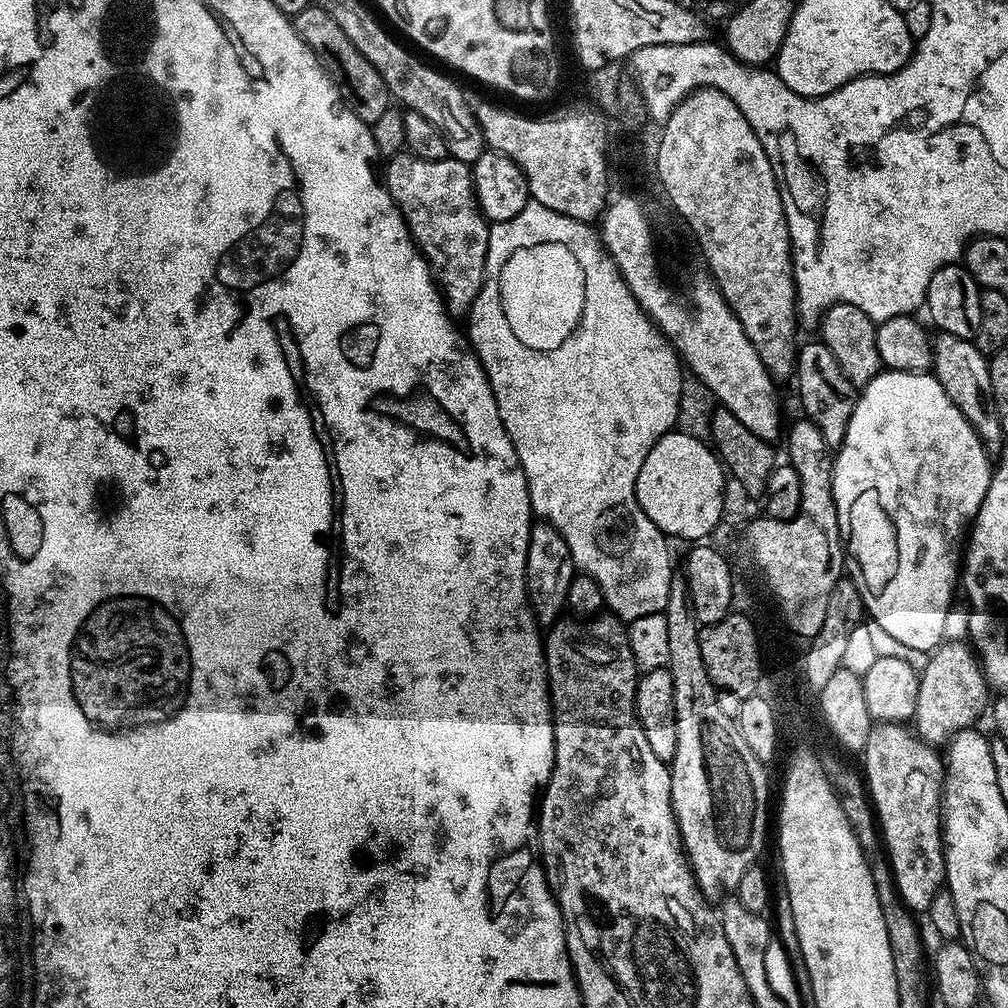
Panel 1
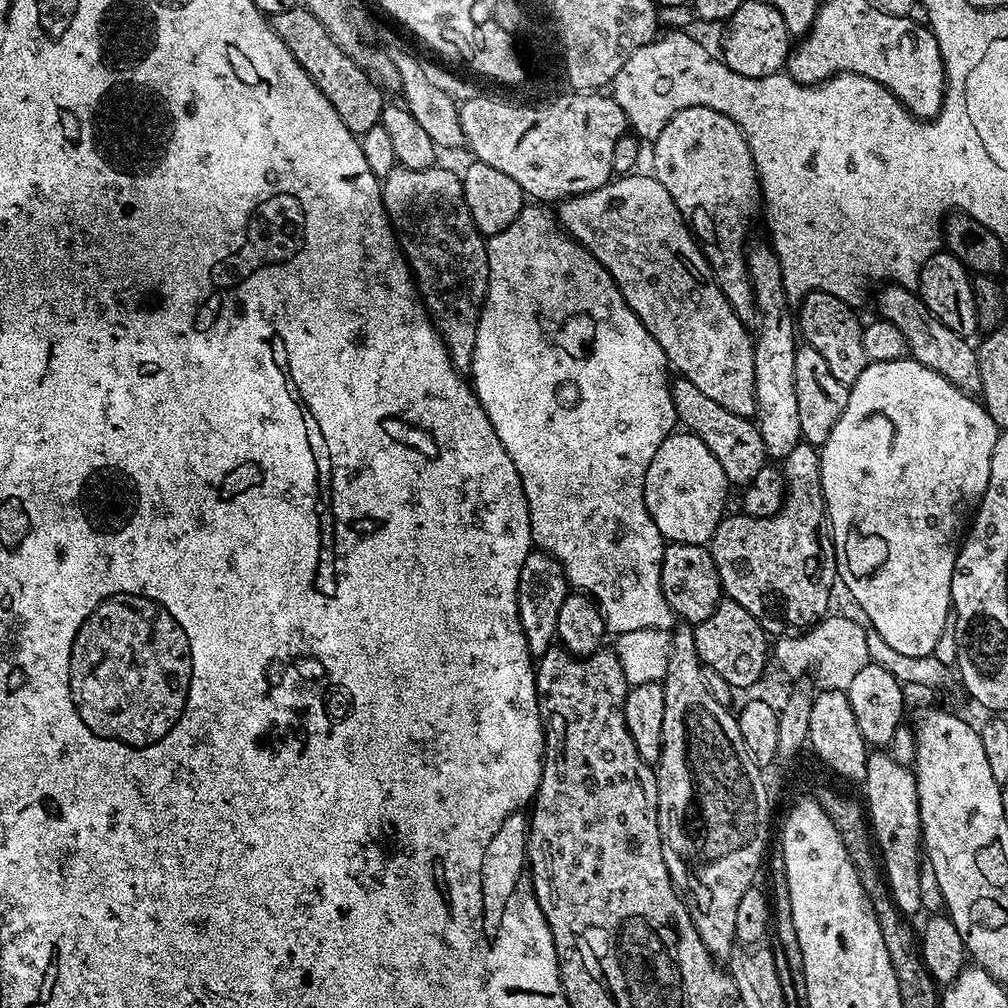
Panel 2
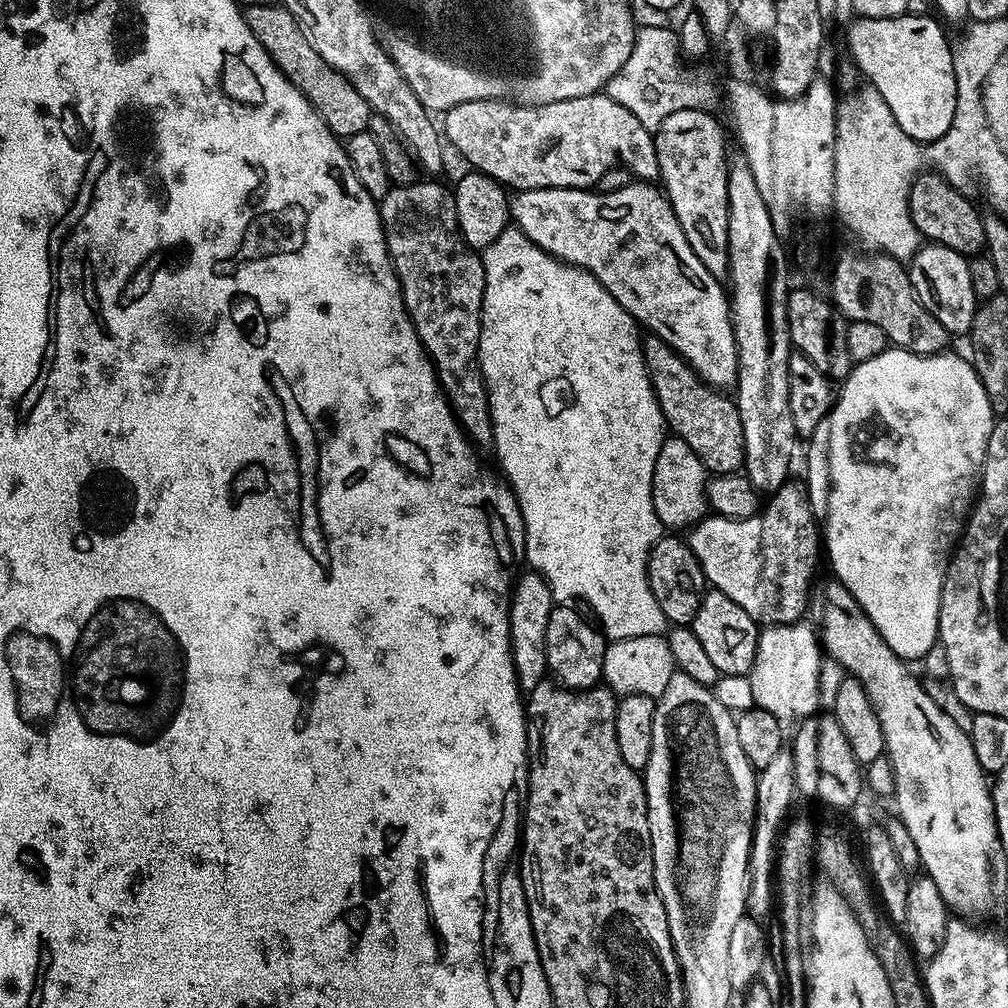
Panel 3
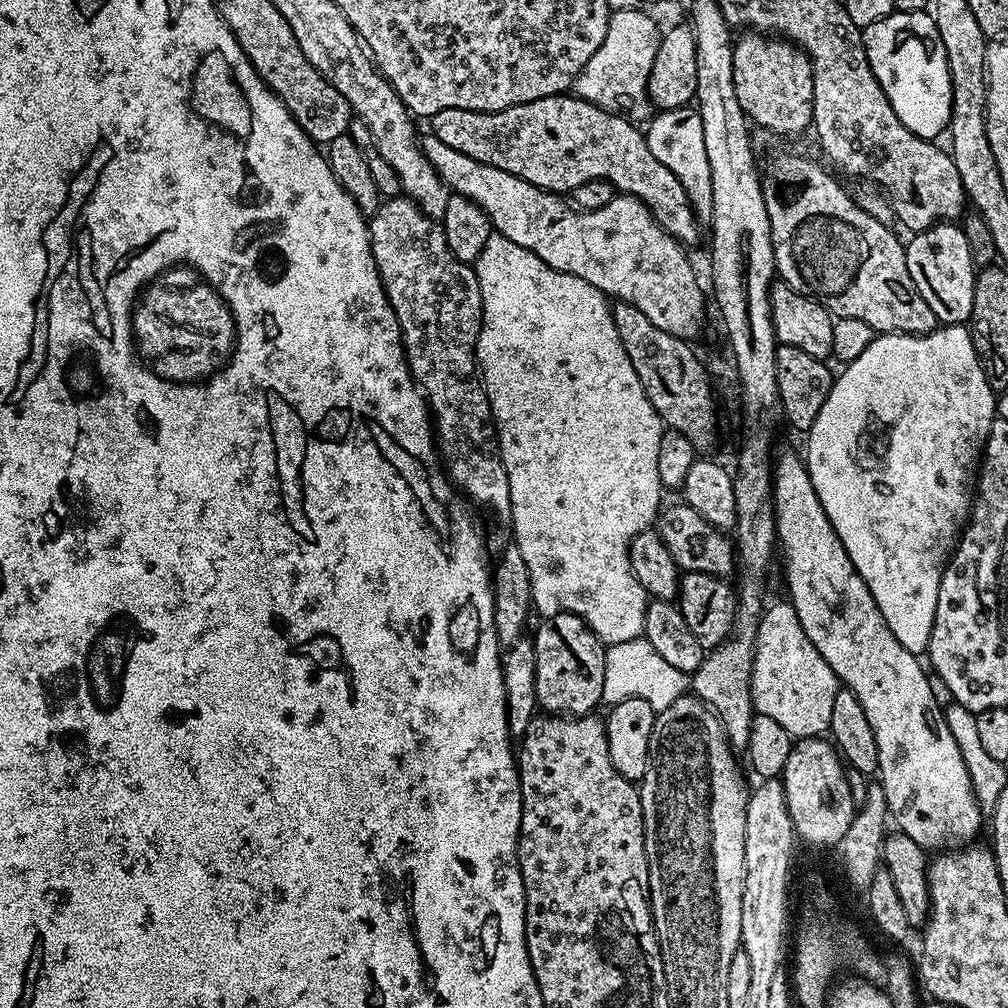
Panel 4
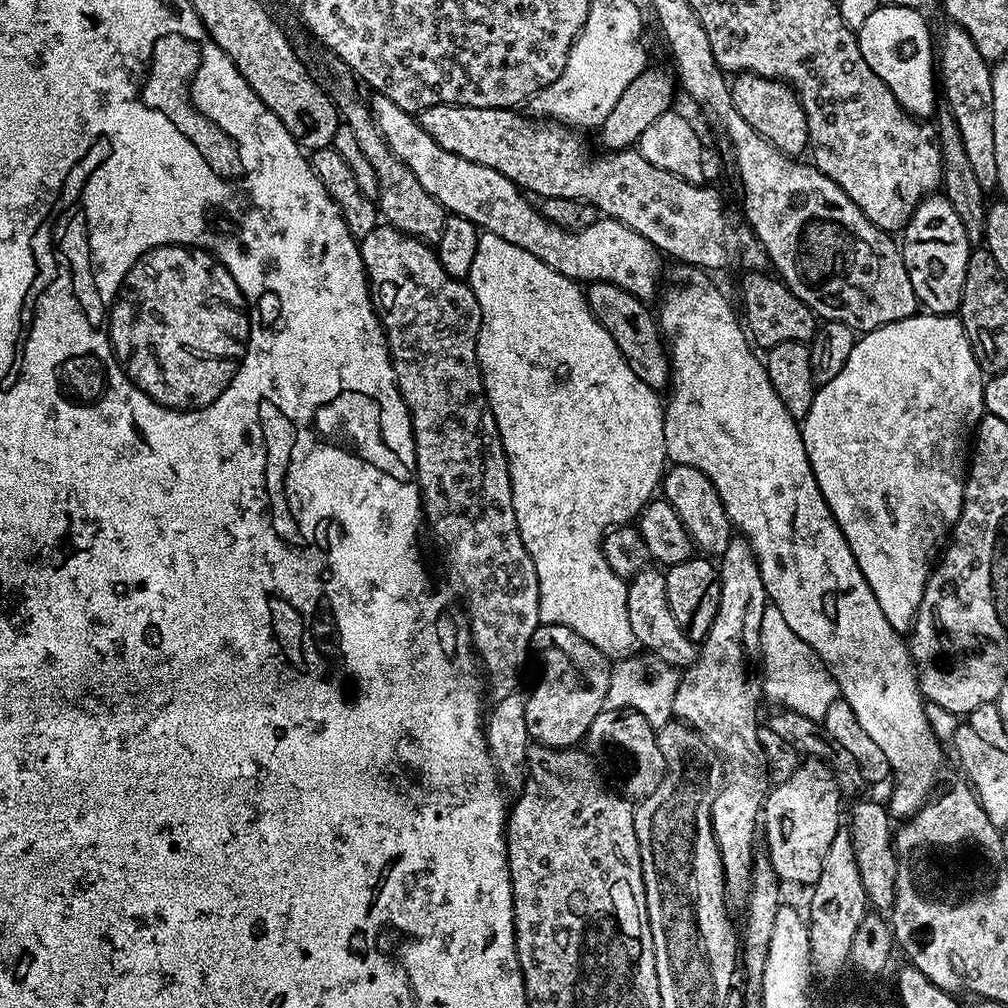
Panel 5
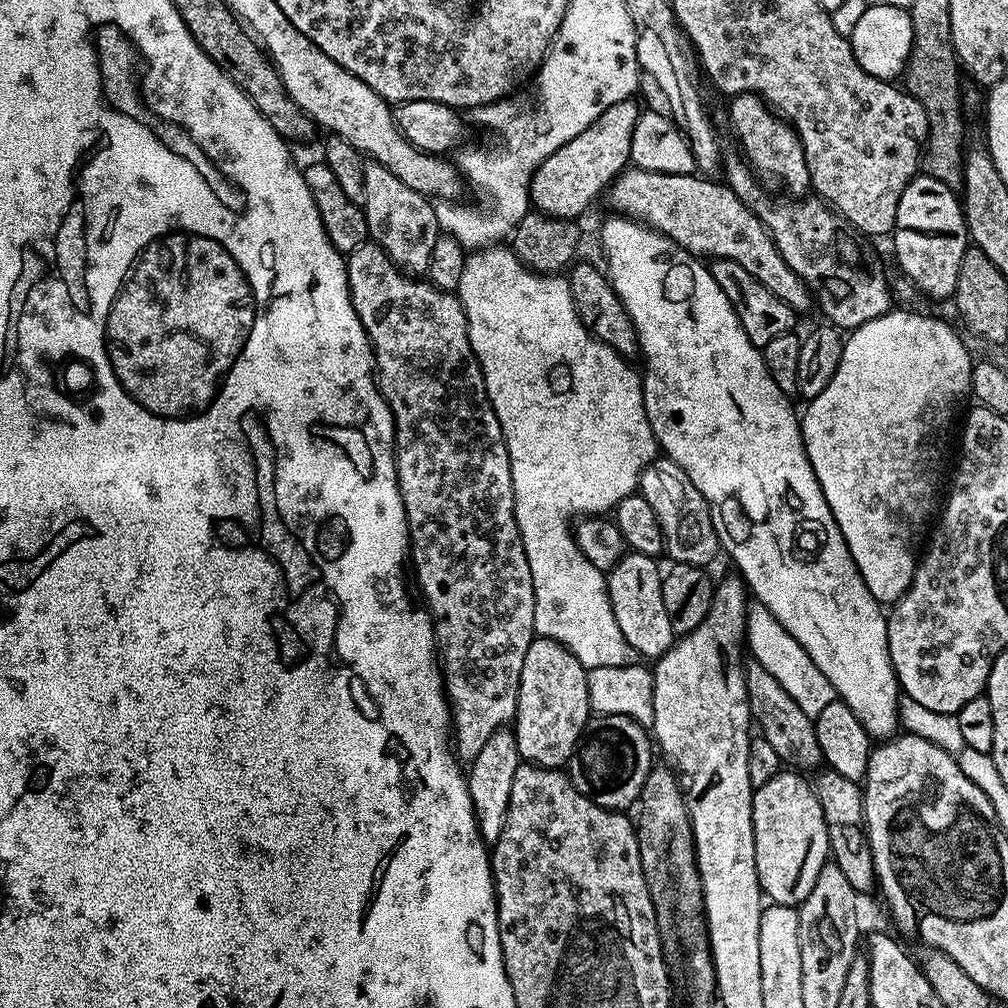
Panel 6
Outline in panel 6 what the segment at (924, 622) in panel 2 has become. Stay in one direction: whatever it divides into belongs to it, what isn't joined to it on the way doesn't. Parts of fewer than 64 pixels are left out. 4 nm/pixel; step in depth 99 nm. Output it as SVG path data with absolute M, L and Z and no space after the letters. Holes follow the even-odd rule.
M893 310L884 316L874 318L862 326L851 329L847 333L842 350L842 358L838 362L838 370L834 370L834 378L822 390L822 394L807 401L808 409L802 412L802 431L804 433L804 449L808 455L810 466L818 478L818 486L838 522L838 530L842 530L842 538L846 538L846 546L862 574L862 582L874 594L874 598L882 606L891 606L904 597L904 592L916 573L917 557L912 557L912 535L927 522L931 521L932 507L936 504L936 495L939 494L940 476L936 467L940 464L940 443L944 435L952 428L952 423L961 415L965 407L964 399L969 399L972 390L972 365L974 356L968 353L968 348L963 340L956 334L944 320L936 316L919 316L916 312L899 312Z

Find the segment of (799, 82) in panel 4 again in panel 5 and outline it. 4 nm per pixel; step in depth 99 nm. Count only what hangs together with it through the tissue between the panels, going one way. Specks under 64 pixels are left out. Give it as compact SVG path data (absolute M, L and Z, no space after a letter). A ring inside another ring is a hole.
M742 72L731 81L730 87L738 114L742 114L742 118L746 118L746 122L754 126L754 130L758 130L758 134L762 134L762 138L771 142L779 152L796 158L801 155L800 151L808 148L806 114L796 97L796 91L789 84L753 72Z

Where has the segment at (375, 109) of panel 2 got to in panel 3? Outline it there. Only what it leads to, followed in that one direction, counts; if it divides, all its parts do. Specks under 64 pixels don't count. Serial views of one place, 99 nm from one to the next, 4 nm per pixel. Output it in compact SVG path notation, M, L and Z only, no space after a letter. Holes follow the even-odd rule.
M252 4L244 12L244 21L250 26L254 38L270 54L281 74L314 105L316 113L326 122L326 126L338 138L347 138L368 127L372 107L354 90L354 86L338 70L334 70L314 50L307 34L300 28L299 22L288 13L287 8L276 4Z

